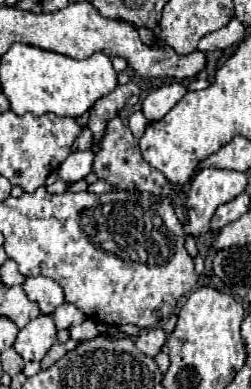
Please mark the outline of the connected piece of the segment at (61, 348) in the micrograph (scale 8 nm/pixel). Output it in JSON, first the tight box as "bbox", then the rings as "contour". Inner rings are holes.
{"bbox":[42,339,78,369],"contour":[[[68,339],[66,343],[56,343],[56,345],[52,345],[50,347],[50,351],[44,355],[44,359],[42,359],[42,369],[48,369],[52,363],[56,363],[60,357],[64,357],[70,349],[74,349],[78,343],[76,341],[72,341],[72,339]]]}

